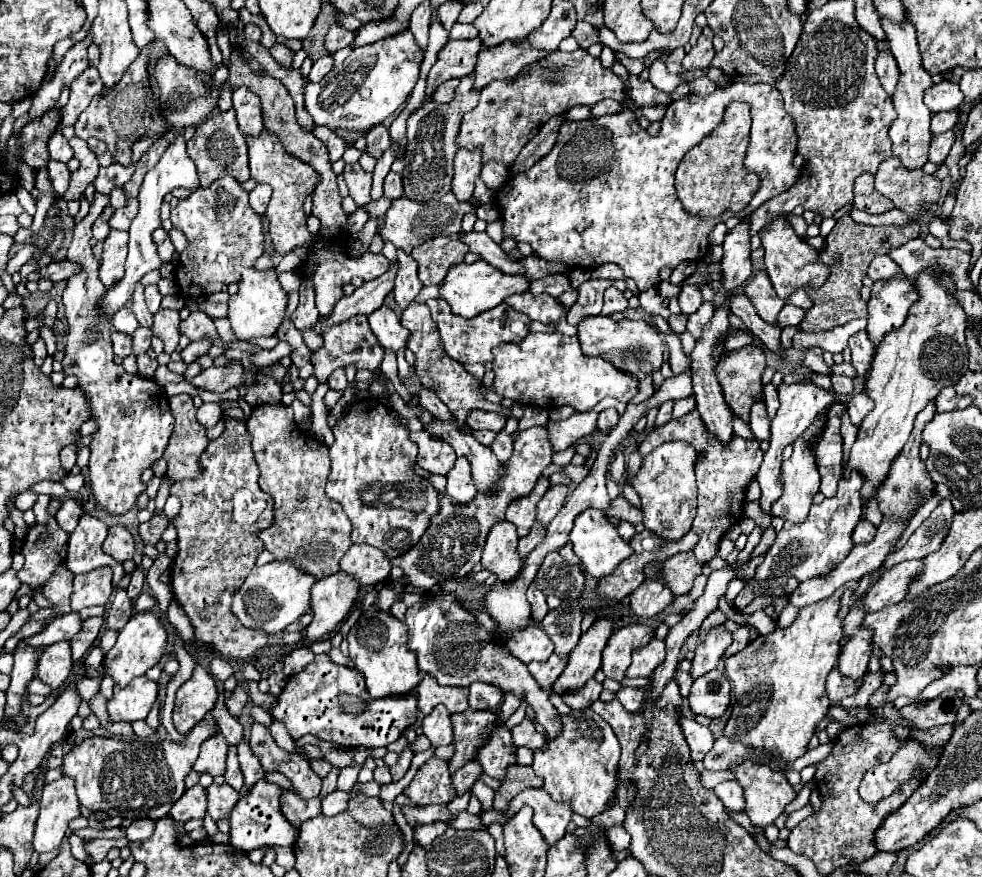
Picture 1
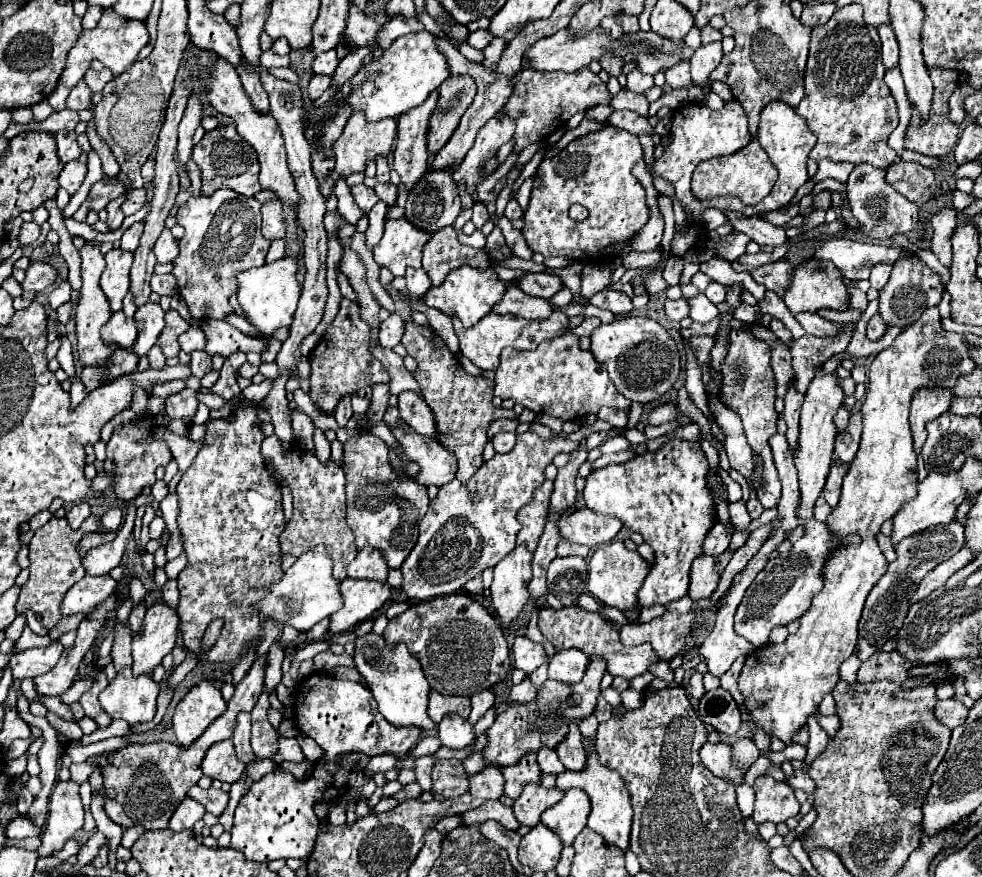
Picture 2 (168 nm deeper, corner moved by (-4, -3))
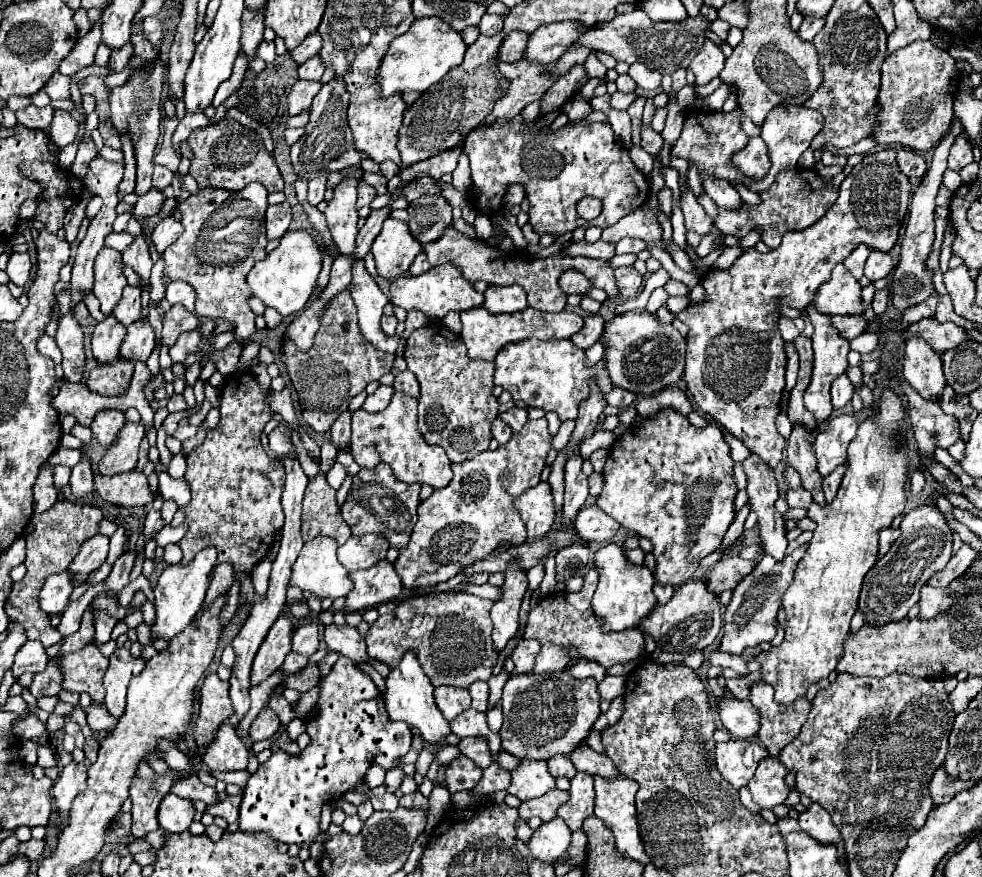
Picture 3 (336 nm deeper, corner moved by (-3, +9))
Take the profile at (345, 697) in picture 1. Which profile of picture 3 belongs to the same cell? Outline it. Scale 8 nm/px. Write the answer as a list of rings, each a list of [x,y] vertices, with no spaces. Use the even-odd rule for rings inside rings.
[[[342,655],[330,675],[320,683],[318,715],[307,721],[306,727],[311,739],[308,753],[300,753],[292,759],[286,751],[274,751],[276,757],[270,755],[270,759],[250,775],[240,805],[240,831],[264,831],[276,841],[306,847],[320,833],[322,805],[362,785],[372,763],[380,765],[384,771],[396,769],[398,761],[410,751],[412,741],[410,727],[404,721],[396,723],[388,719],[384,697],[370,675]]]

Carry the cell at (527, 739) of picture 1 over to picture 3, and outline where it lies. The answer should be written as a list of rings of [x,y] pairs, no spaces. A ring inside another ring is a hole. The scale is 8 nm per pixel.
[[[566,755],[552,757],[548,761],[548,769],[550,769],[552,777],[568,777],[568,779],[572,779],[572,775],[576,775],[576,769],[574,769],[570,757],[566,757]]]

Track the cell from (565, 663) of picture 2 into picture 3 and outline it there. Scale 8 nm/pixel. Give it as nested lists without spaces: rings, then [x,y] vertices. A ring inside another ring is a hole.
[[[574,659],[574,665],[570,665],[568,667],[568,671],[576,677],[576,679],[588,679],[588,677],[592,677],[592,679],[596,679],[598,683],[608,675],[608,671],[604,669],[604,667],[600,667],[598,663],[594,663],[594,661],[586,661],[586,659]]]

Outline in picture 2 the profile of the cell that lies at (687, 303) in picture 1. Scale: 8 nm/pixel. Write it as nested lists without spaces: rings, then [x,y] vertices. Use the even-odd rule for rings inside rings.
[[[681,297],[677,301],[665,301],[665,313],[667,317],[671,317],[673,321],[681,321],[685,317],[689,317],[689,301],[687,297]]]

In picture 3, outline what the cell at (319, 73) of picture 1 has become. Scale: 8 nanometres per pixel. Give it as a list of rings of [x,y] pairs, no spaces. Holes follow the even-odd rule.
[[[296,81],[290,95],[288,95],[288,115],[300,115],[302,111],[306,111],[312,103],[312,99],[316,97],[316,93],[320,91],[320,83],[318,81]]]

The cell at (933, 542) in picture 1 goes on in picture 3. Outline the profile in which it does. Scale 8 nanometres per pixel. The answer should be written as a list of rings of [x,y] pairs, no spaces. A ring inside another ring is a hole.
[[[924,505],[912,509],[904,515],[900,529],[900,539],[896,539],[890,551],[868,571],[860,591],[858,609],[864,613],[866,623],[876,627],[904,619],[910,607],[918,603],[922,585],[926,585],[936,571],[942,571],[952,557],[952,531],[938,507]]]

